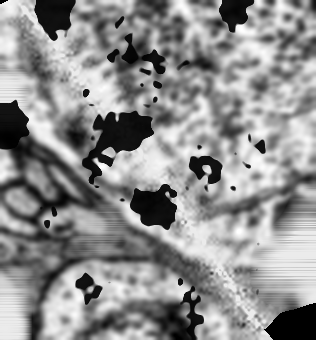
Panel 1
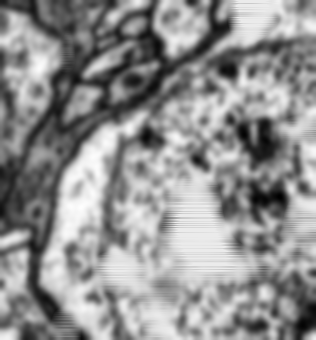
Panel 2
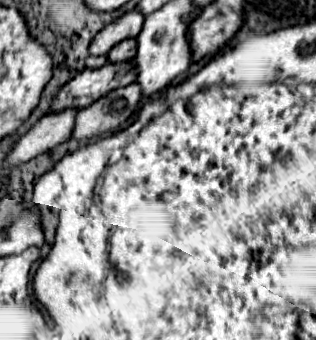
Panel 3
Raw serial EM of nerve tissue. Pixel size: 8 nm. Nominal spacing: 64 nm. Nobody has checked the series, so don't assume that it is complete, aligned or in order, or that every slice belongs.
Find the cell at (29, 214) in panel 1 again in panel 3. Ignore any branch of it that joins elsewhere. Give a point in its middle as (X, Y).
(126, 51)

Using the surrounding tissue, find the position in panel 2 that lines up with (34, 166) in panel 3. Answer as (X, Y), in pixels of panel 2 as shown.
(54, 158)

